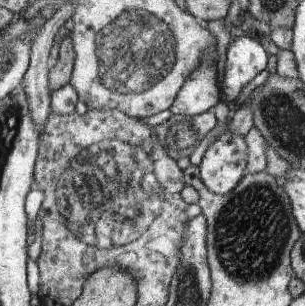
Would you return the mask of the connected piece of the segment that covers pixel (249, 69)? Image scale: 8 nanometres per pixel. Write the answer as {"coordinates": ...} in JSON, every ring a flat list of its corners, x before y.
{"coordinates":[[249,35,236,37,226,49,221,91,227,101,237,98,244,85,268,65,263,47,249,39]]}

